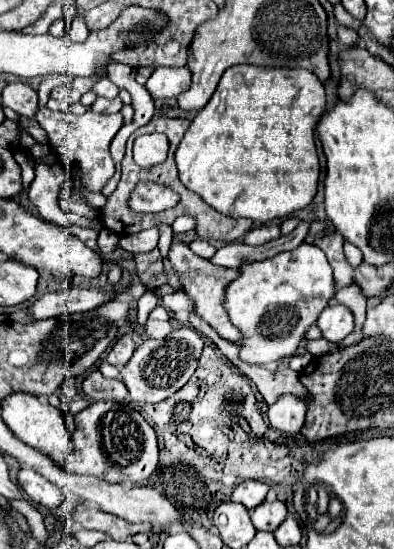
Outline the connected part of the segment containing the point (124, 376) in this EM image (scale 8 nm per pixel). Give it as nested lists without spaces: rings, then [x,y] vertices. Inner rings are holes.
[[[193,328],[173,330],[163,340],[149,338],[133,352],[131,360],[121,370],[119,378],[125,382],[129,390],[129,398],[133,402],[161,402],[189,382],[189,378],[197,368],[201,350],[203,350],[203,338]]]

